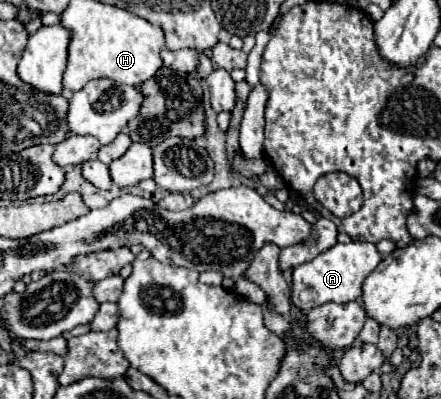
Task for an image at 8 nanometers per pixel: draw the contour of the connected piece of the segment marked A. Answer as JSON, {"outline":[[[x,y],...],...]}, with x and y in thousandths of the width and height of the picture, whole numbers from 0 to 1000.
{"outline":[[[791,607],[791,612],[760,612],[755,622],[737,627],[705,657],[692,657],[664,677],[660,697],[660,757],[683,777],[701,782],[741,757],[800,757],[819,747],[819,717],[832,687],[841,687],[855,662],[868,652],[855,617],[841,607]]]}

